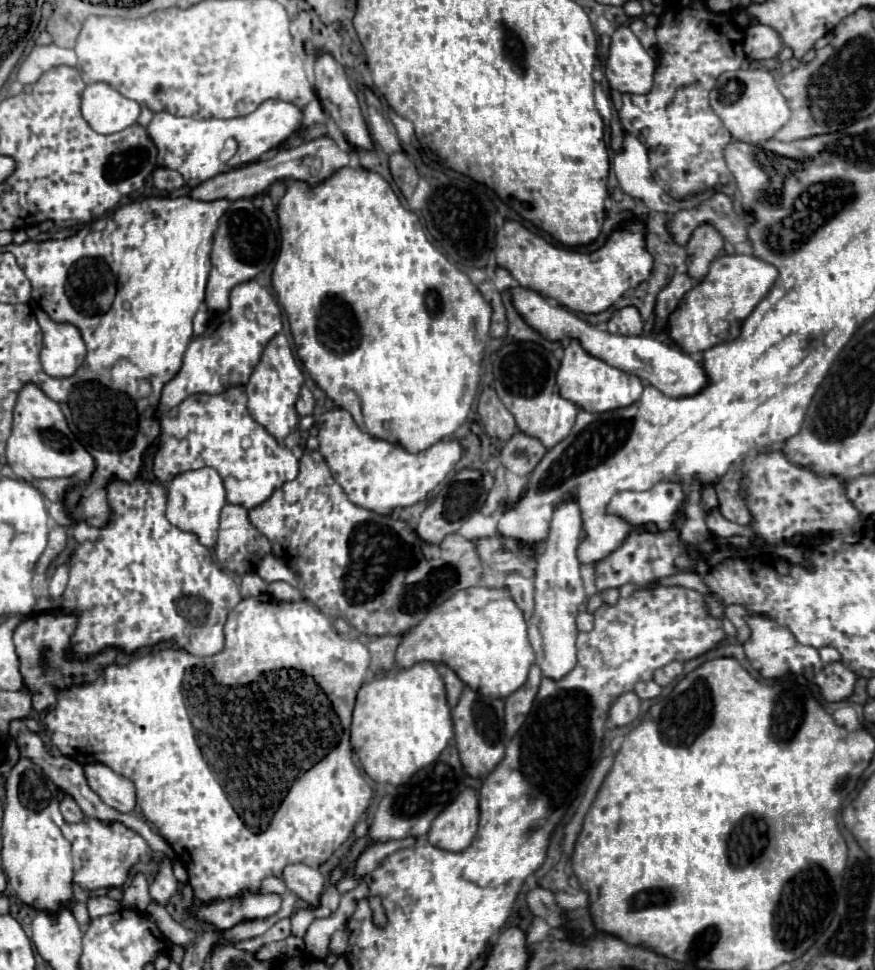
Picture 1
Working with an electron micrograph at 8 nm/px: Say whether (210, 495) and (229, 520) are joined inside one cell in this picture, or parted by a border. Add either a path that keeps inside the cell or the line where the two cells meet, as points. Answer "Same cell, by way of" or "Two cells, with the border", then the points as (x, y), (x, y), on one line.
Two cells, with the border (212, 549), (217, 541), (221, 510), (224, 508), (224, 505), (226, 505), (227, 502)

